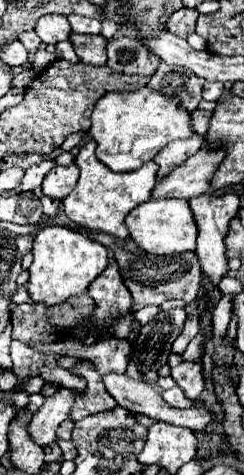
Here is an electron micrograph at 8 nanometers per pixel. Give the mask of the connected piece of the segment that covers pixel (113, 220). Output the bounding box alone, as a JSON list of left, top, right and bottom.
[63,140,159,240]

